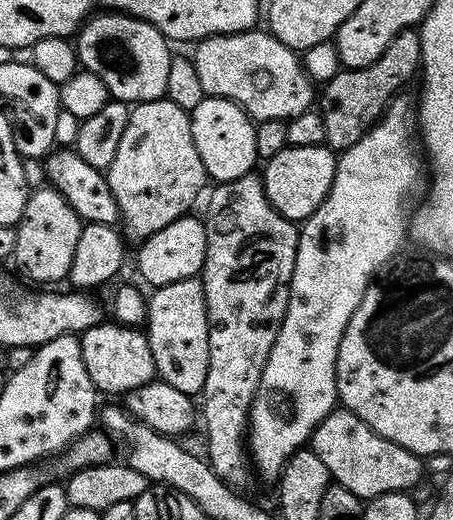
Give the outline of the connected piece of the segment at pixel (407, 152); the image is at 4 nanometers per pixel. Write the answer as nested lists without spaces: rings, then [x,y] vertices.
[[[395,97],[391,99],[389,105],[386,106],[385,111],[382,113],[382,118],[370,128],[370,132],[364,137],[360,137],[360,141],[356,145],[352,145],[348,150],[341,152],[337,156],[338,168],[334,174],[332,189],[328,193],[328,197],[322,202],[320,209],[316,209],[316,213],[312,213],[301,224],[298,233],[298,248],[296,249],[296,265],[292,269],[292,277],[290,278],[290,296],[286,306],[286,315],[282,318],[282,324],[276,333],[276,341],[272,345],[272,353],[268,353],[268,361],[264,365],[264,373],[260,377],[260,385],[254,394],[248,420],[248,455],[252,460],[253,470],[257,474],[259,471],[264,478],[270,479],[270,481],[277,480],[283,469],[285,469],[287,461],[313,440],[314,430],[318,428],[320,421],[324,421],[324,417],[328,417],[331,411],[339,406],[338,386],[336,385],[336,353],[340,353],[340,341],[344,337],[344,329],[348,329],[348,321],[352,321],[352,313],[356,313],[364,293],[369,289],[370,284],[375,282],[376,276],[379,274],[378,267],[384,266],[397,253],[398,246],[402,243],[402,238],[404,240],[407,238],[408,207],[406,211],[406,202],[413,197],[414,190],[421,183],[423,186],[424,151],[420,146],[415,104],[411,100],[409,103],[408,100],[402,98]]]

